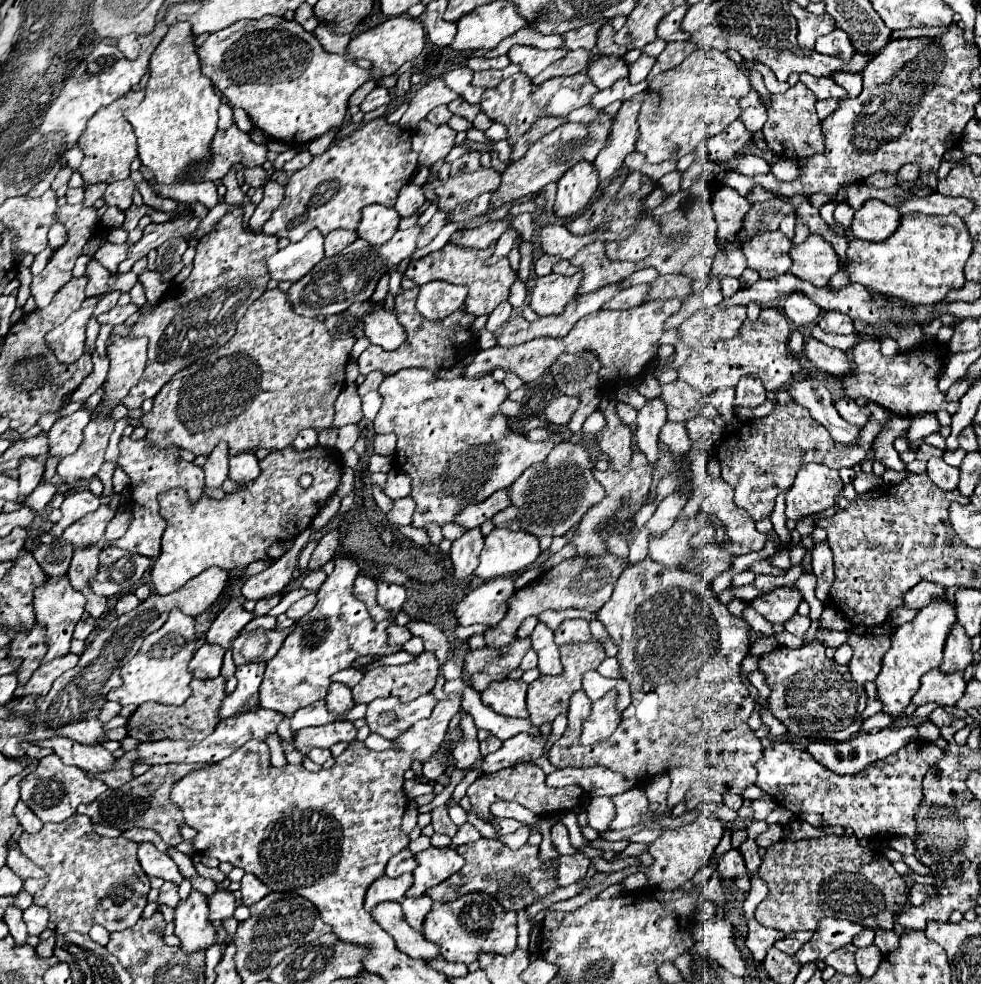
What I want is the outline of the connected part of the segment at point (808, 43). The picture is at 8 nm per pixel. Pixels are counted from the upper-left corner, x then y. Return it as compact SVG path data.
M793 1L789 3L789 7L791 7L791 13L793 13L793 17L797 19L797 25L799 25L797 43L799 43L801 49L813 51L817 37L827 35L827 33L831 33L835 29L835 21L833 21L833 17L829 17L829 13L813 15L813 13L809 13L807 9L799 7Z

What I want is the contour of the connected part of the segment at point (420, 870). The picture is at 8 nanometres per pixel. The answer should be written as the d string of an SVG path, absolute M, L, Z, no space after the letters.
M429 847L415 855L417 869L413 871L413 889L409 889L407 897L423 895L429 887L439 885L447 877L451 877L455 871L459 871L465 865L465 859L455 851L455 847Z

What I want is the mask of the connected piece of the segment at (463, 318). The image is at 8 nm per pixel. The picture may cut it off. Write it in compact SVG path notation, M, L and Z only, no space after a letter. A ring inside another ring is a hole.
M415 287L411 291L403 291L395 299L395 311L399 313L399 323L403 325L403 329L407 333L407 341L395 351L385 351L377 345L370 345L369 349L365 349L361 353L361 357L357 359L361 375L367 375L369 371L375 371L375 369L383 371L385 375L391 375L405 367L423 367L423 369L437 373L441 369L449 369L449 367L461 363L469 351L477 349L477 337L469 329L471 323L475 321L475 317L469 317L469 313L465 313L465 309L457 309L443 321L425 321L415 309L417 293L419 293L419 289Z

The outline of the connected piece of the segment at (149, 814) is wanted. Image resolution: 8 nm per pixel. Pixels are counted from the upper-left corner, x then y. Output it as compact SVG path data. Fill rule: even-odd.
M187 763L155 765L147 773L135 777L131 783L125 783L123 787L119 787L117 791L109 789L107 793L101 795L101 799L97 799L89 805L79 805L77 813L87 815L93 823L117 827L117 829L123 829L123 831L131 829L131 827L153 829L163 837L163 841L169 847L173 847L173 845L183 841L183 837L179 833L179 825L183 823L183 817L181 817L181 811L169 801L169 789L171 789L173 781L179 781L185 773L189 773L193 769L199 769L199 767L205 767L205 765L203 763L201 765L187 765Z

